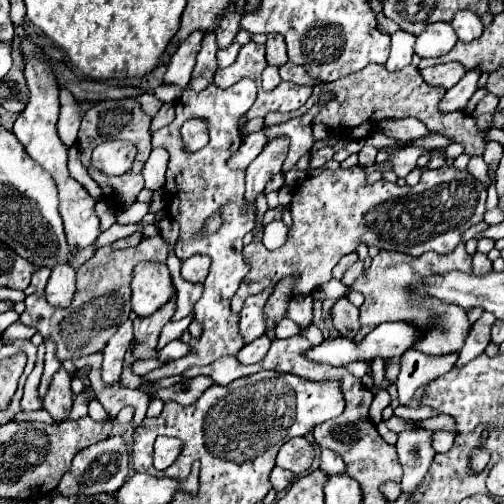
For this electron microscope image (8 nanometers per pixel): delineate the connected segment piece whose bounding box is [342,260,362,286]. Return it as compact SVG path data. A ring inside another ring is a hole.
M358 260L354 266L350 266L346 272L344 272L344 278L342 278L342 284L346 286L352 286L356 282L356 278L362 274L362 262Z

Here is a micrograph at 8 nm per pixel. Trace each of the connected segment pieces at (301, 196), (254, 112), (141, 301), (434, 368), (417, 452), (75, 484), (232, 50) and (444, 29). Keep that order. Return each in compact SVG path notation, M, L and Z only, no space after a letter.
M360 166L350 170L322 168L316 176L294 186L290 202L294 226L288 232L288 240L274 252L266 250L262 242L244 246L242 254L250 272L232 298L232 312L240 312L248 296L278 286L282 278L296 278L292 296L314 292L320 284L332 280L332 268L344 254L356 252L358 244L410 256L420 256L430 250L448 254L460 244L462 234L472 224L482 222L486 212L486 188L482 182L472 178L466 170L460 172L452 166L436 170L424 168L416 186L398 186L386 180L368 184L366 178L368 174Z
M282 81L271 92L264 92L258 86L258 98L254 102L254 106L246 112L246 120L252 118L264 118L266 112L278 110L278 112L290 112L300 108L312 94L310 86L302 86L293 82Z
M138 264L132 278L132 312L146 318L176 296L166 264Z
M406 350L400 358L400 374L398 374L398 400L408 406L414 392L420 386L430 384L434 378L452 370L458 354L454 356L424 356L416 350Z
M416 430L416 432L402 432L398 434L398 458L404 468L402 476L402 490L408 502L414 500L414 494L424 480L428 468L434 460L434 448L430 446L430 430Z
M120 436L106 438L100 440L98 444L80 450L74 456L72 466L68 468L68 472L64 472L64 476L58 482L56 492L62 496L92 496L100 492L114 494L120 488L120 484L124 484L128 476L128 468L130 468L130 452L126 450L124 440Z
M232 42L232 44L226 46L226 48L220 48L218 54L216 54L216 58L218 58L218 68L230 66L230 64L236 60L238 50L240 50L240 44L238 44L238 42Z
M436 22L436 24L428 24L428 28L418 36L414 52L420 58L444 56L454 48L456 42L458 42L458 36L454 28L448 22Z

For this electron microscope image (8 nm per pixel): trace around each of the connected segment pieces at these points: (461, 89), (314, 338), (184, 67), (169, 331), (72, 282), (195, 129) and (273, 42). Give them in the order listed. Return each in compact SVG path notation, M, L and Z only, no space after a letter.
M472 68L472 70L468 70L468 72L462 76L462 80L446 92L444 100L440 100L440 110L442 110L442 112L464 110L466 104L468 104L468 100L472 98L472 94L474 94L476 88L478 88L480 74L482 74L480 68Z
M308 324L304 330L300 328L300 334L302 334L310 344L320 344L320 340L324 340L322 330L320 330L318 326L314 326L314 324Z
M198 30L198 32L192 32L184 40L184 44L180 42L180 46L172 54L168 70L164 74L166 84L178 84L184 88L190 82L192 70L196 66L196 54L200 52L200 46L202 46L202 38L204 38L204 32Z
M190 314L190 316L186 316L186 318L182 318L182 320L178 320L178 322L170 320L170 322L162 328L162 332L160 332L160 342L158 342L158 348L162 348L164 344L168 344L170 340L178 338L178 336L180 336L180 332L184 332L184 330L188 328L188 324L190 324L190 322L192 322L192 314Z
M72 266L54 268L46 284L46 300L54 308L68 308L76 294L76 272Z
M203 119L186 120L180 128L180 134L182 134L184 150L188 152L196 152L209 142L206 121Z
M268 34L266 60L268 60L268 64L272 64L272 66L280 66L280 64L284 64L284 62L288 60L284 36L280 36L280 34Z

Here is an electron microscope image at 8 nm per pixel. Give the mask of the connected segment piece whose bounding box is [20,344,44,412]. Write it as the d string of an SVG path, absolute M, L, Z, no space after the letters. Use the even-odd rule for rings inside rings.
M44 344L38 346L38 360L36 360L36 366L32 370L32 374L28 376L26 380L26 386L24 386L24 396L20 400L20 406L22 410L40 410L42 404L38 402L38 394L36 394L36 388L38 388L38 382L40 382L40 376L42 376L42 366L44 366Z

